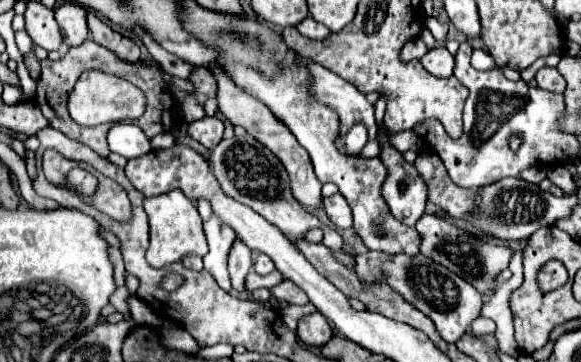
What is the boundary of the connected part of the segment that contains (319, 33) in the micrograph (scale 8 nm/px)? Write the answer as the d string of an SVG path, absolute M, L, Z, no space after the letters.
M307 16L307 18L297 26L297 30L299 30L303 36L311 38L311 40L323 40L323 38L329 36L329 30L327 30L323 24L315 22L311 16Z

